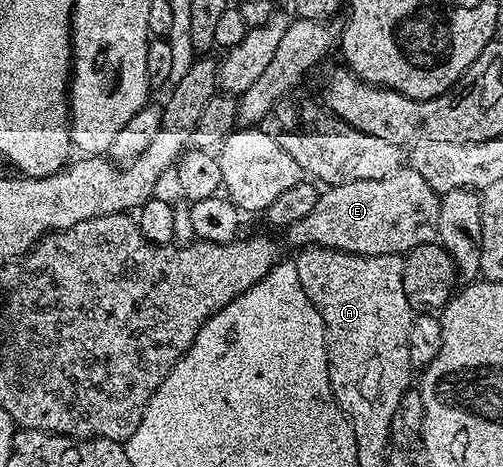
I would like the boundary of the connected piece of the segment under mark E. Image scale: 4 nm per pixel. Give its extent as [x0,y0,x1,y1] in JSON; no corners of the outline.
[285,167,440,257]

